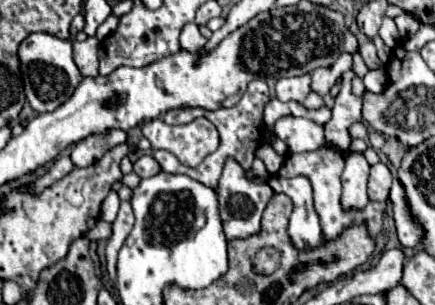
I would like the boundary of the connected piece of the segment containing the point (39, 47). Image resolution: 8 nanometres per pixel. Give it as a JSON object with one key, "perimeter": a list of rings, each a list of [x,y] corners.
{"perimeter":[[[30,34],[18,50],[22,60],[22,76],[24,76],[24,92],[30,106],[36,112],[52,112],[60,104],[64,104],[76,86],[82,82],[82,74],[72,60],[72,44],[68,40],[60,40],[52,34]]]}

